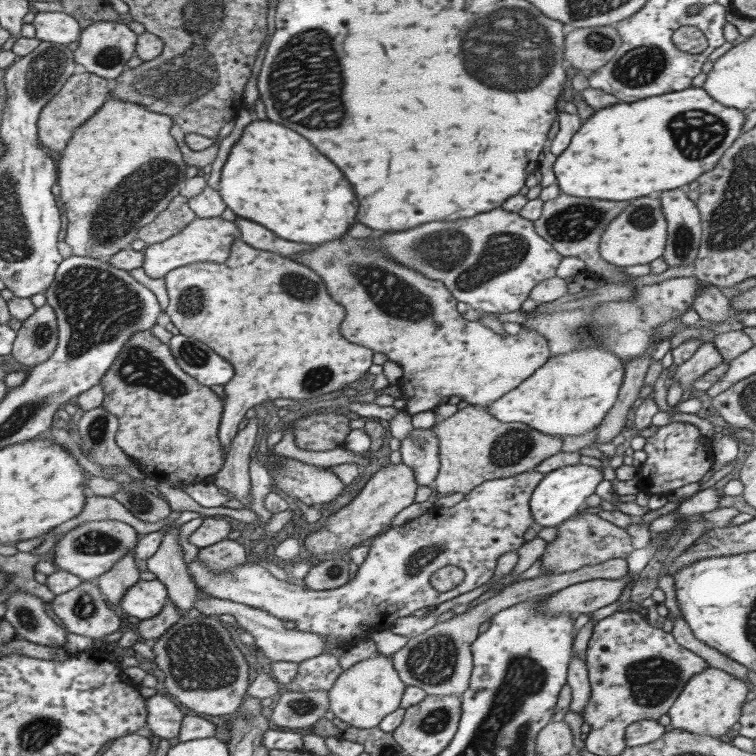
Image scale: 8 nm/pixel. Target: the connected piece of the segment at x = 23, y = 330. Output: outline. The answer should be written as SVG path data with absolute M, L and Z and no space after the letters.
M46 303L22 320L12 342L12 357L25 366L37 366L53 354L57 342L54 310Z

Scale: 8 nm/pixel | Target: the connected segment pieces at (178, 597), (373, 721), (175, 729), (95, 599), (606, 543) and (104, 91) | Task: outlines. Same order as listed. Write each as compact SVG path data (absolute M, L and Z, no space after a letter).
M176 527L163 535L155 554L147 558L145 568L165 585L166 598L179 610L179 615L183 615L194 607L197 589L185 572L187 565L183 562L177 532Z
M376 653L341 671L328 690L328 708L334 718L360 729L377 726L382 718L397 710L406 684L401 682L389 655Z
M155 693L144 700L145 705L145 731L155 738L175 738L178 735L183 712L175 703L164 695Z
M82 581L71 590L54 595L51 601L51 612L53 616L61 622L68 635L79 634L79 636L89 636L93 640L92 648L104 650L105 644L102 638L117 631L120 620L113 613L105 598L105 595L98 589L94 581Z
M574 513L556 529L555 540L546 543L543 555L540 557L540 569L545 575L573 572L583 566L599 564L610 559L625 559L633 550L626 529L619 529L599 519L595 514Z
M83 73L69 76L61 88L39 111L36 120L37 139L46 151L62 153L73 132L81 126L106 101L109 94L107 79Z

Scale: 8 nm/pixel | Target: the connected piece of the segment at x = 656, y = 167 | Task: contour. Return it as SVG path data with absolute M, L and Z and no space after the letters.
M689 86L635 102L620 102L601 108L587 118L573 134L569 146L556 156L552 171L560 192L597 200L631 200L651 192L679 188L715 166L725 150L740 136L745 120L743 111L721 105L701 87Z

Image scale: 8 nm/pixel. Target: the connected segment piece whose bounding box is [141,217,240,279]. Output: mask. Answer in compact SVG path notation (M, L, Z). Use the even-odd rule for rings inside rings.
M195 218L186 224L177 234L146 245L143 249L144 261L142 268L149 278L163 279L170 270L193 262L216 262L221 264L229 256L231 243L240 238L240 232L233 221L213 218Z

